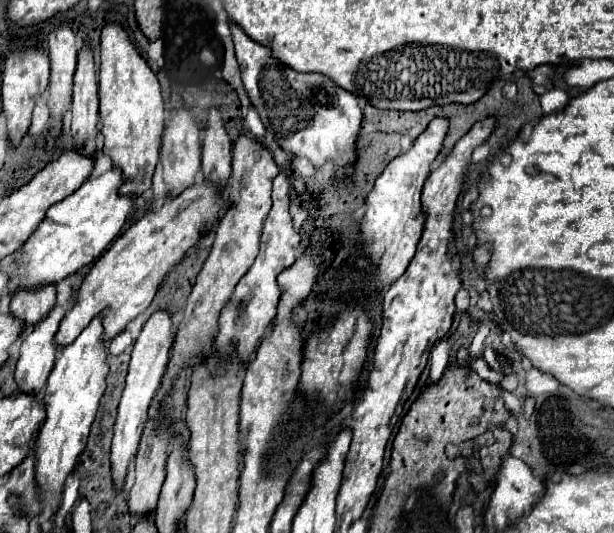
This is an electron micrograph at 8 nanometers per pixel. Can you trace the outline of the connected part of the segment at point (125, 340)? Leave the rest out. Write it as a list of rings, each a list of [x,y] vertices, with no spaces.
[[[124,330],[124,332],[120,332],[120,334],[112,340],[108,352],[110,352],[110,354],[122,354],[130,344],[132,344],[132,336],[130,336],[128,330]]]

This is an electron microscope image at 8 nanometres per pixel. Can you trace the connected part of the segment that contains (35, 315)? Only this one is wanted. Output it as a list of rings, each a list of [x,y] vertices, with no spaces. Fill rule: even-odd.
[[[44,284],[34,290],[20,288],[18,292],[12,294],[10,312],[16,318],[20,318],[32,326],[32,324],[36,324],[36,320],[40,320],[40,316],[46,316],[54,304],[56,304],[56,286],[54,284]]]

